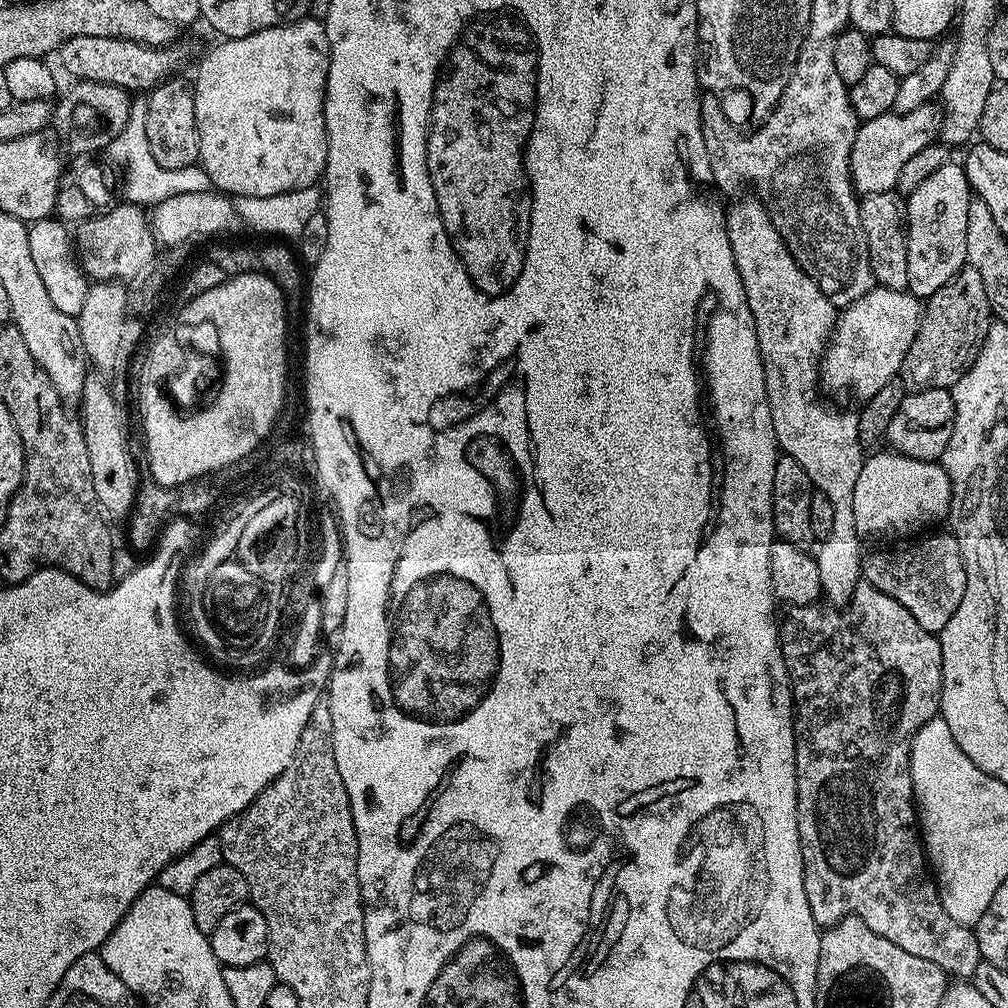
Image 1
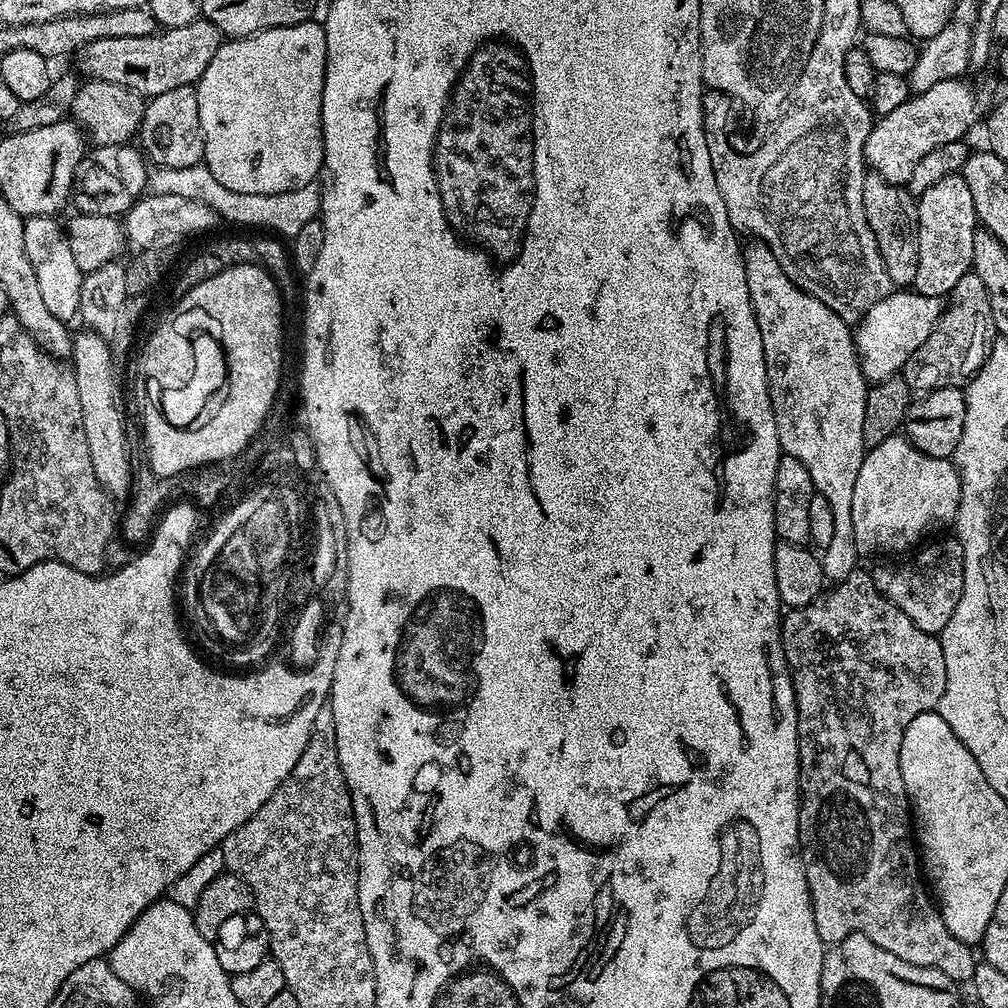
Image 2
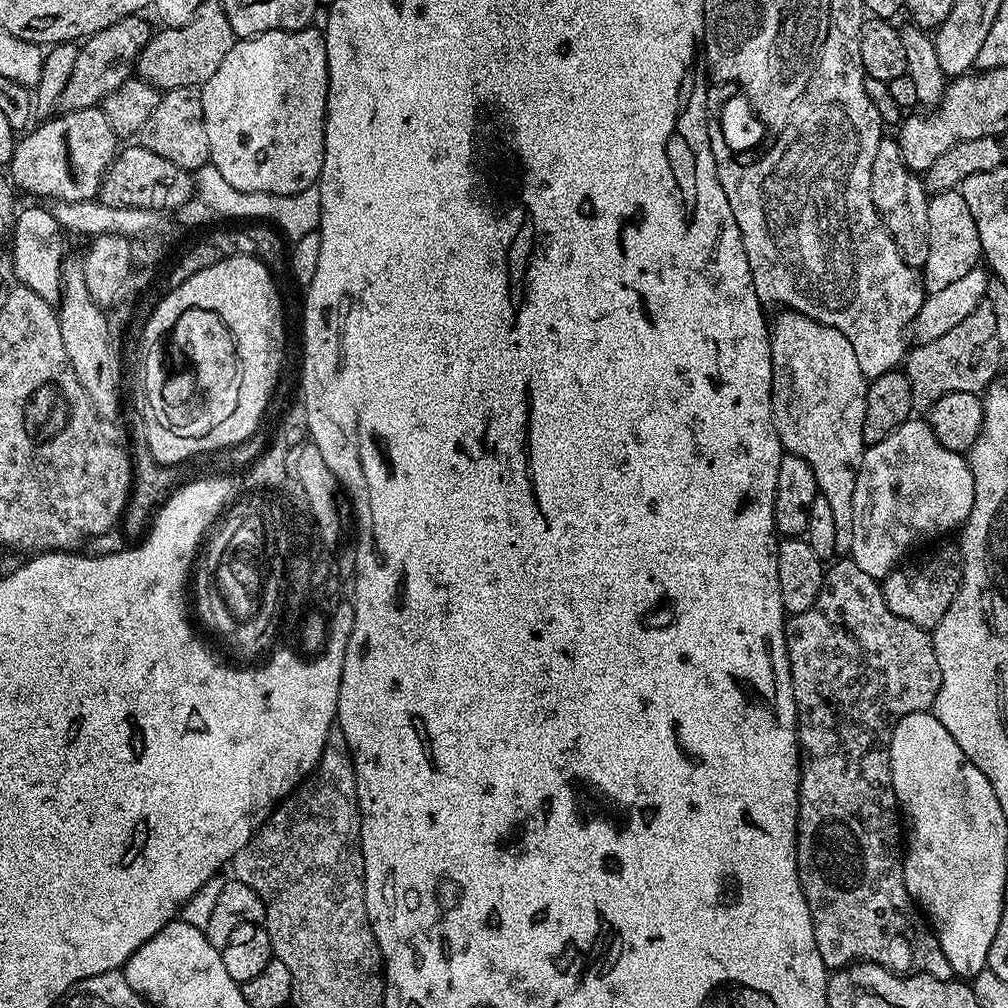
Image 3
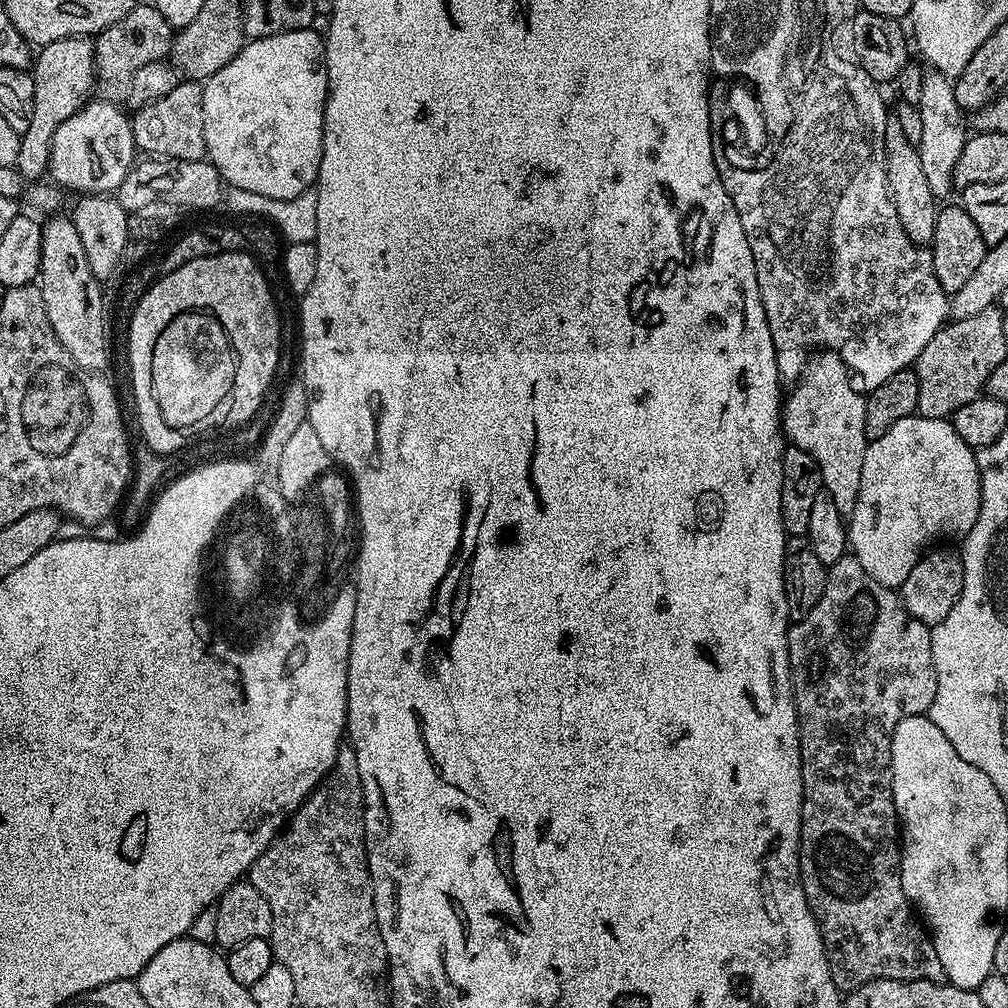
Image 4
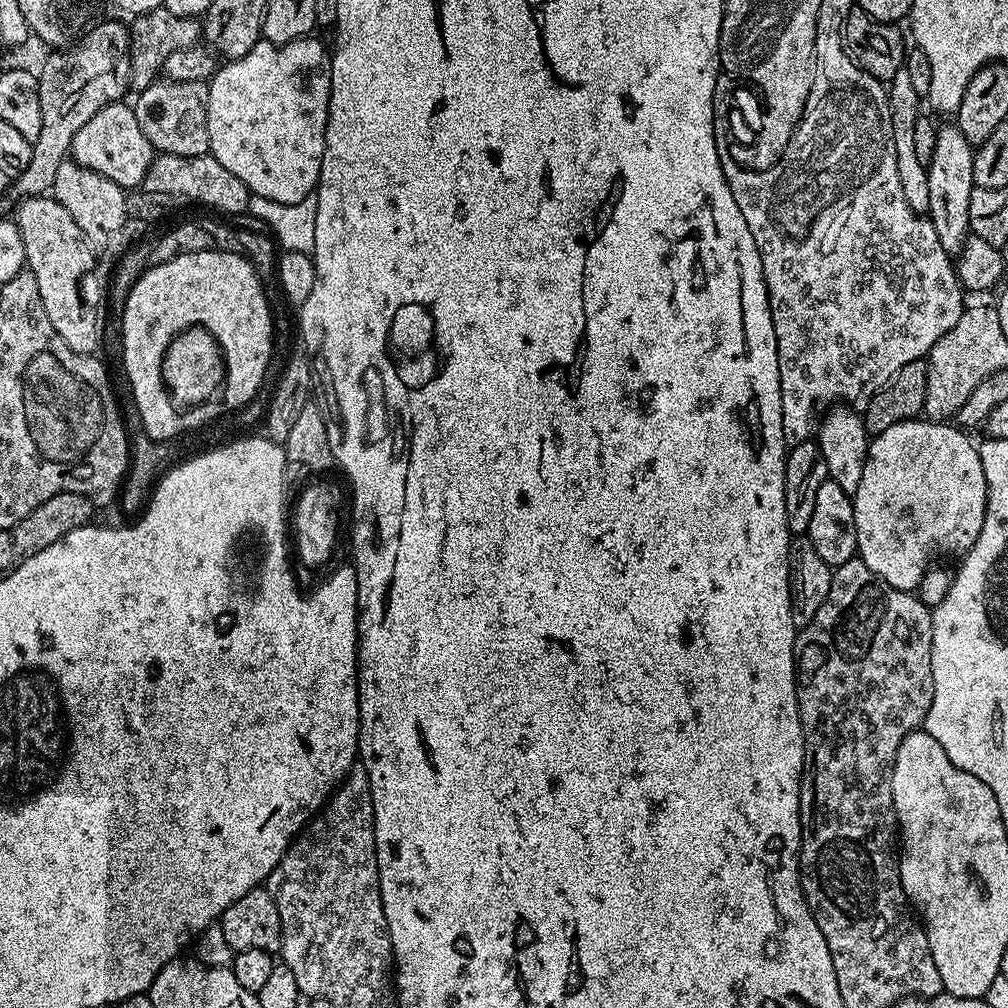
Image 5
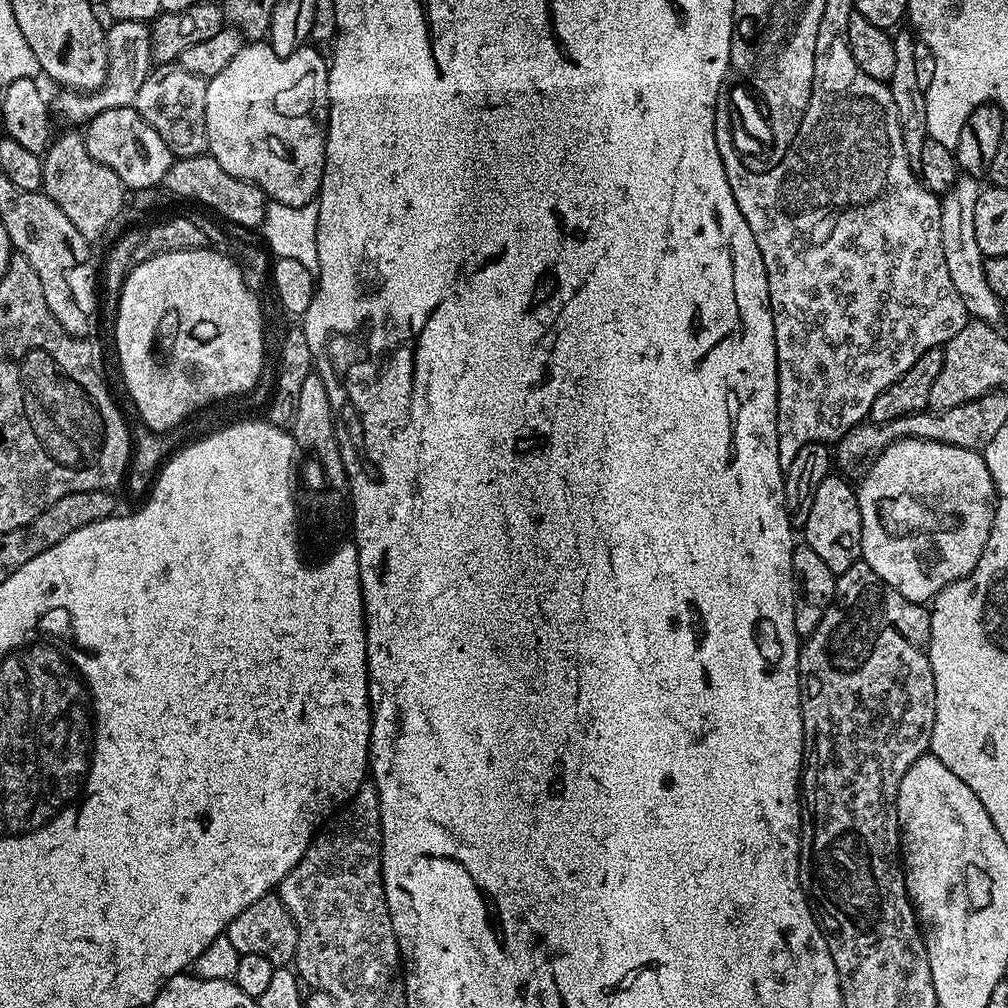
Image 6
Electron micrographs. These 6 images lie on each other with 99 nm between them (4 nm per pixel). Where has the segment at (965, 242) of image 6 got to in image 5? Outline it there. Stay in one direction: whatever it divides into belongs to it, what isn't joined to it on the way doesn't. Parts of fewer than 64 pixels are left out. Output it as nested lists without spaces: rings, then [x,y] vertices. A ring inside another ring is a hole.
[[[949,124],[937,129],[937,140],[933,156],[927,165],[929,183],[929,207],[927,216],[938,233],[938,240],[948,255],[957,256],[967,239],[969,226],[970,194],[973,182],[973,158],[975,149],[962,134],[960,128]]]

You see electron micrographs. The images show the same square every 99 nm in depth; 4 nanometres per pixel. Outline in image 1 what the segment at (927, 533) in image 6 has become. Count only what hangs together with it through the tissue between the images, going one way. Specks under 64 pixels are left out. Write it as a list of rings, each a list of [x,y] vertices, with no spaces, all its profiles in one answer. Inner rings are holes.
[[[891,450],[883,451],[877,451],[872,454],[877,456],[869,455],[864,460],[858,483],[854,486],[854,522],[861,537],[896,535],[899,537],[901,534],[916,534],[927,529],[924,528],[927,524],[936,524],[939,520],[947,521],[948,511],[952,508],[952,487],[943,463],[914,460],[897,456],[897,453]]]

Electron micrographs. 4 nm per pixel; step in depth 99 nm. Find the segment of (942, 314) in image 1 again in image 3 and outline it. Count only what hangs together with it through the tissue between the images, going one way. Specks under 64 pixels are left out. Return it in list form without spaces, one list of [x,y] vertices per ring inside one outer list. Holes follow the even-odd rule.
[[[987,302],[978,305],[974,310],[974,314],[962,318],[962,322],[958,322],[958,326],[954,326],[954,330],[942,334],[942,338],[934,338],[925,344],[917,343],[915,347],[916,349],[913,352],[911,349],[907,353],[902,364],[902,371],[910,382],[912,406],[917,413],[927,413],[932,404],[938,402],[938,398],[942,398],[946,394],[954,394],[955,392],[983,393],[997,379],[996,371],[1000,368],[1002,349],[996,337],[994,310],[991,304]]]

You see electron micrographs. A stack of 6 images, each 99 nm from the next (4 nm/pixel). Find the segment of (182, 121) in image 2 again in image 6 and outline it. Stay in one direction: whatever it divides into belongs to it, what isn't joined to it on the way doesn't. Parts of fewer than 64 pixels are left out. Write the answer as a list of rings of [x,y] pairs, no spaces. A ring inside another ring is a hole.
[[[179,62],[156,64],[152,73],[142,82],[135,102],[135,110],[144,121],[162,137],[173,157],[202,156],[208,152],[206,134],[206,90],[208,80],[190,74]]]

